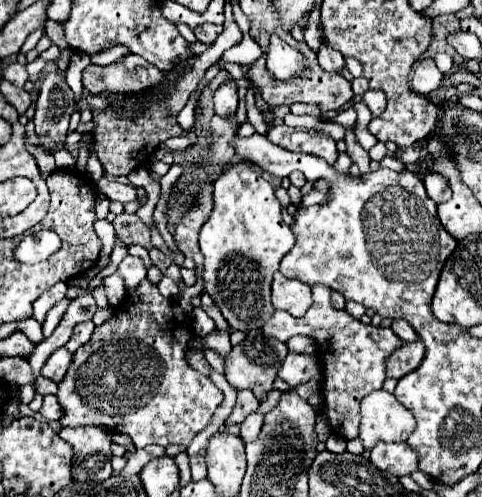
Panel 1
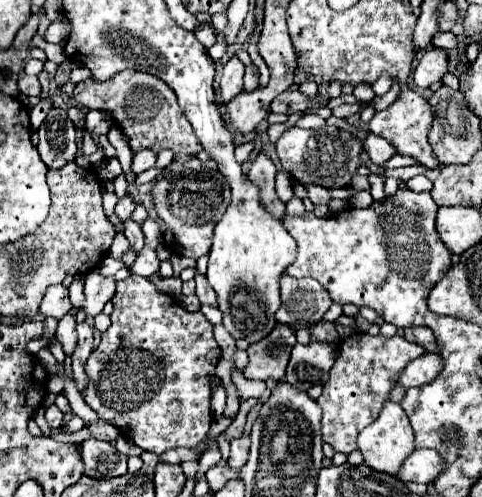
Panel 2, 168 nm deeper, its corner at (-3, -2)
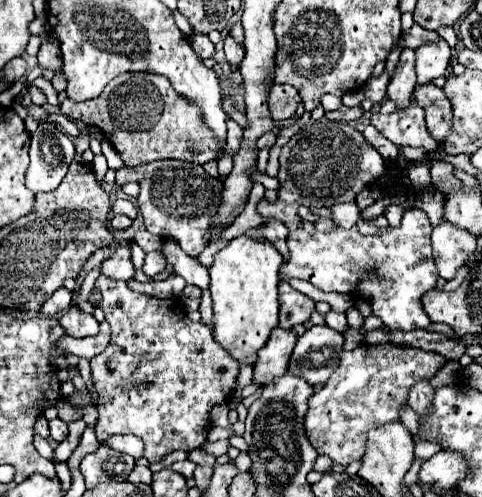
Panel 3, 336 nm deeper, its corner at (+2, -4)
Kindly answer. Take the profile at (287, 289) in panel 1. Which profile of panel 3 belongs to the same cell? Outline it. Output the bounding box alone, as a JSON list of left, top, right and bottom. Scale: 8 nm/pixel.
[278,281,316,329]

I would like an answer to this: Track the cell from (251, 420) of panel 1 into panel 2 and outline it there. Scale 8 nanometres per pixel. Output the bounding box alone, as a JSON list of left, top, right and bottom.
[227,435,249,469]

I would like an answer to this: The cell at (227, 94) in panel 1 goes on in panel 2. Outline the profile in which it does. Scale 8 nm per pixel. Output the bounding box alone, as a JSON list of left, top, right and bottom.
[221,57,243,103]

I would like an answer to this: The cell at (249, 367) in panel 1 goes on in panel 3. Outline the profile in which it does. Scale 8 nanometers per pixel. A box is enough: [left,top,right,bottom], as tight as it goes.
[254,327,296,385]

